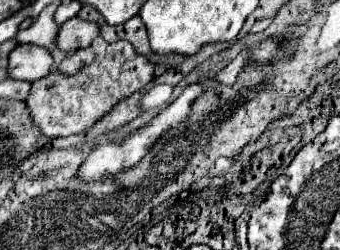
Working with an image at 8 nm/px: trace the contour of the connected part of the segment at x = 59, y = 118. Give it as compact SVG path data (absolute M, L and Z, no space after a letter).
M127 42L107 44L105 54L93 60L87 68L81 68L73 76L51 72L49 76L31 84L27 106L33 122L49 138L71 136L89 130L99 118L103 118L117 102L143 90L155 78L155 64L145 56L139 56Z

